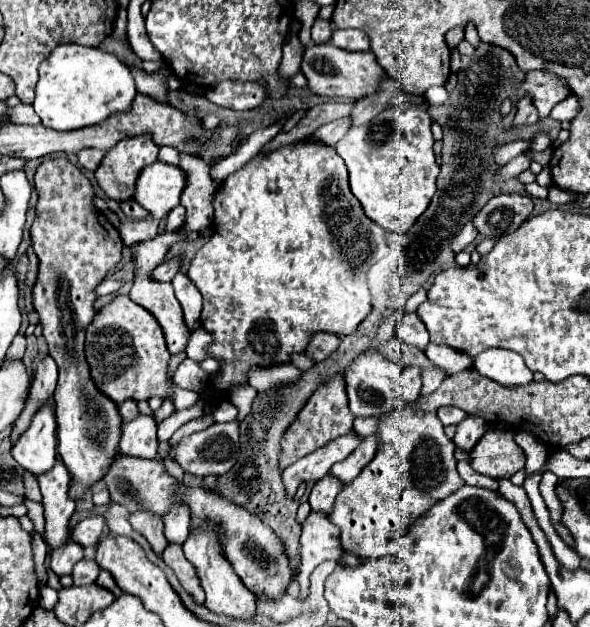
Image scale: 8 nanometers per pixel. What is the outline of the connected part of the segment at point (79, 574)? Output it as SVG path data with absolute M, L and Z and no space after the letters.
M82 558L82 560L74 566L74 570L72 570L74 586L88 586L88 584L92 584L92 582L98 578L98 572L100 572L100 568L98 568L98 564L96 564L94 560Z

